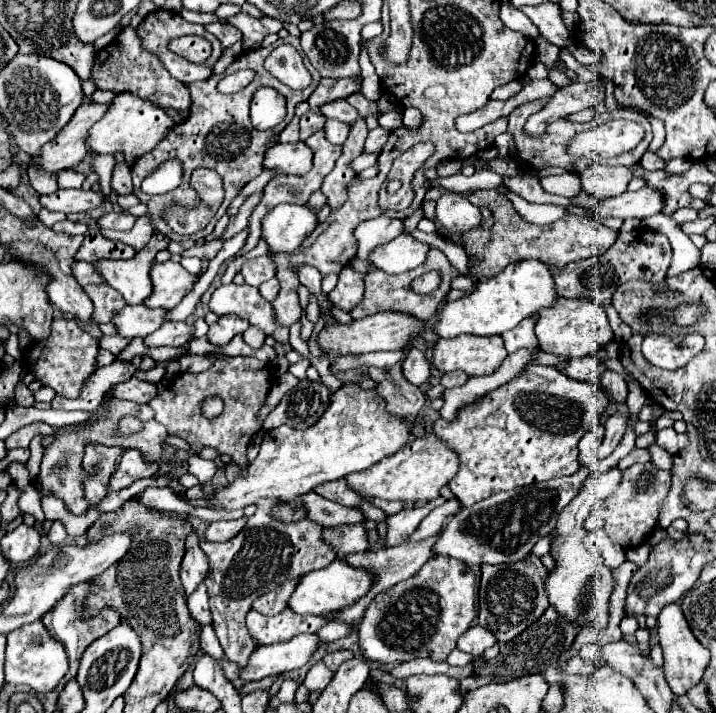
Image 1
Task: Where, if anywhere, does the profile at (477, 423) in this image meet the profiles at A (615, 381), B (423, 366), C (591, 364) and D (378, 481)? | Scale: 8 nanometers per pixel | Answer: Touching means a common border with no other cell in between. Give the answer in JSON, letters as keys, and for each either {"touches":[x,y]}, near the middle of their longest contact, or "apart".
{"A":{"touches":[604,390]},"B":"apart","C":{"touches":[576,379]},"D":{"touches":[452,452]}}

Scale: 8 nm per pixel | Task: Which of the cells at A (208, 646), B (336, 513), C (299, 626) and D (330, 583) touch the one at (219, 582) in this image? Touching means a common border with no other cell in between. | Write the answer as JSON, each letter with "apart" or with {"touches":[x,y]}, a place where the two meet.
{"A":{"touches":[217,639]},"B":{"touches":[314,521]},"C":{"touches":[246,628]},"D":{"touches":[317,569]}}

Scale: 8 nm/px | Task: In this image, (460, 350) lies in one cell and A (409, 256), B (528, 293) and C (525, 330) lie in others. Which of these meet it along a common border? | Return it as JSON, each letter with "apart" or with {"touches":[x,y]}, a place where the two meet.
{"A":"apart","B":{"touches":[470,334]},"C":{"touches":[503,344]}}

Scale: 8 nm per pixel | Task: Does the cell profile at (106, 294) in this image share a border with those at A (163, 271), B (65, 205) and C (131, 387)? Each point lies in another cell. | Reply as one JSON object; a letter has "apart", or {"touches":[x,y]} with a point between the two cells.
{"A":"apart","B":"apart","C":"apart"}

